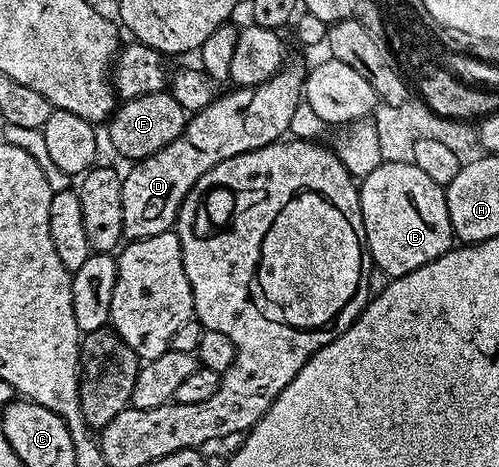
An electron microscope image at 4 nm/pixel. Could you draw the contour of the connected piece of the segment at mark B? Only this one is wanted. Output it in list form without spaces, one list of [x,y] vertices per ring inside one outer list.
[[[385,160],[359,182],[362,223],[366,227],[366,243],[371,264],[391,279],[418,271],[426,263],[438,259],[454,245],[450,215],[444,189],[430,175],[418,171],[411,160]]]

